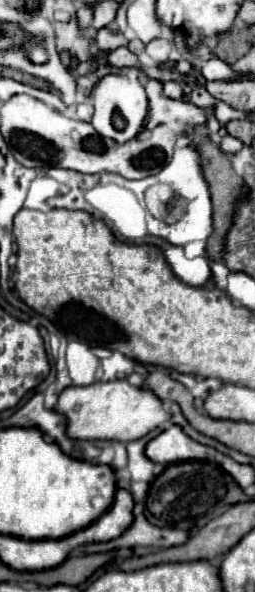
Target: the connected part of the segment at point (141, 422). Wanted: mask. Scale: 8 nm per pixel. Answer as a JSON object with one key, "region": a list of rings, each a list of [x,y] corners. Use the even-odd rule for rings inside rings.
{"region":[[[127,380],[97,382],[91,386],[69,386],[59,394],[55,410],[67,418],[67,436],[79,440],[131,442],[169,420],[169,412],[151,390],[135,388]]]}

